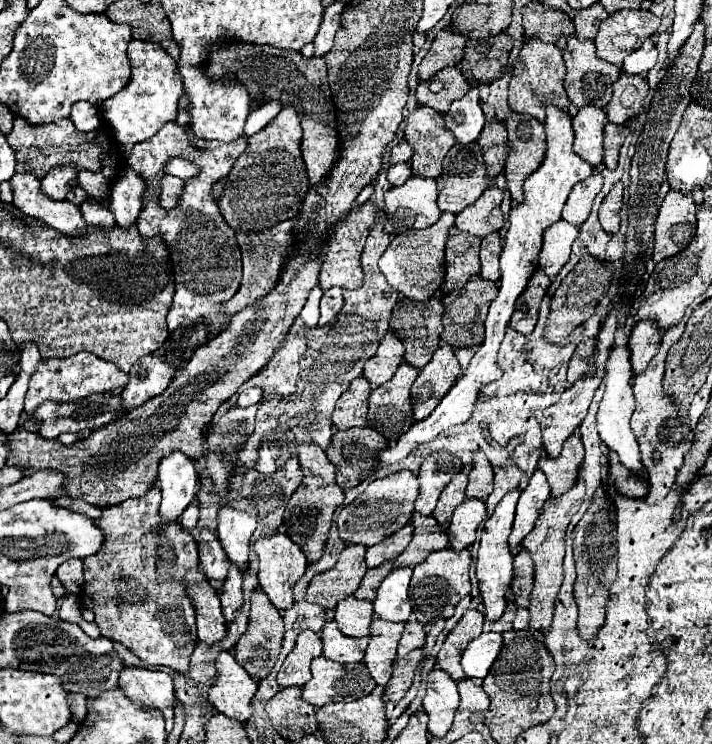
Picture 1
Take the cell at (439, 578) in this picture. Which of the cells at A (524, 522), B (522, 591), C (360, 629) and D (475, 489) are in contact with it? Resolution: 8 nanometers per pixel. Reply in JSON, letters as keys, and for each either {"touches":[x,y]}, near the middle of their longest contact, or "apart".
{"A":"apart","B":"apart","C":"apart","D":"apart"}

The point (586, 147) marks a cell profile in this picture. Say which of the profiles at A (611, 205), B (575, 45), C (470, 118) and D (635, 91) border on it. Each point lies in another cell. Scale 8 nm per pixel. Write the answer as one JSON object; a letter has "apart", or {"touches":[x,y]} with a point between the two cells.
{"A":"apart","B":{"touches":[590,104]},"C":"apart","D":{"touches":[606,115]}}

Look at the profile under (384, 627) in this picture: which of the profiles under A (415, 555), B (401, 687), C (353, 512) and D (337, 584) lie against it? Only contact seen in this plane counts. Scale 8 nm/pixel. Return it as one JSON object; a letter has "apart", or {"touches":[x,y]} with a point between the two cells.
{"A":"apart","B":{"touches":[392,671]},"C":"apart","D":"apart"}

